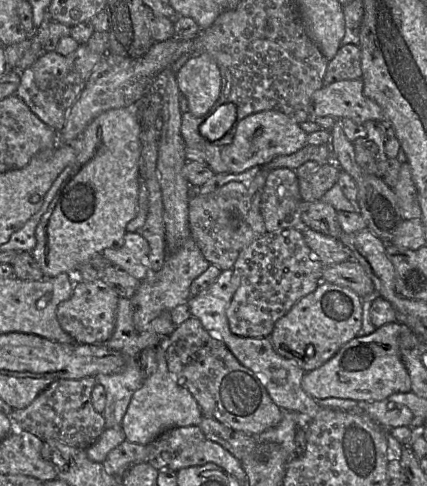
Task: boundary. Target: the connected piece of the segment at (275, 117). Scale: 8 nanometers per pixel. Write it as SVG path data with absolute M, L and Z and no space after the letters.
M280 111L258 112L236 122L233 141L221 146L222 160L230 173L242 173L254 166L263 166L276 157L298 152L307 144L307 136L298 123Z

